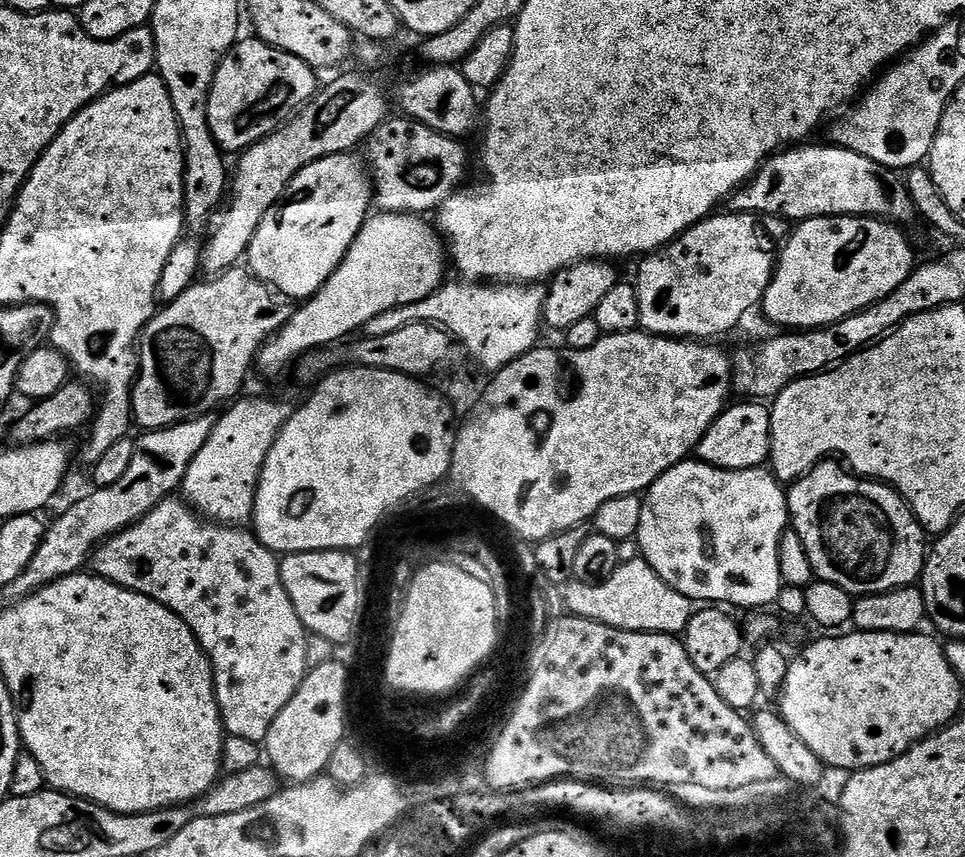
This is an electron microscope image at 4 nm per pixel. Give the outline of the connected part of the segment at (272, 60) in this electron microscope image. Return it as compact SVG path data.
M259 38L252 40L241 39L224 56L220 63L220 69L210 90L210 102L208 103L208 121L210 130L216 139L216 145L225 153L239 154L244 149L257 144L270 133L277 132L280 127L287 124L318 91L316 84L317 73L302 58L298 58L289 52L283 52L281 48L272 48Z

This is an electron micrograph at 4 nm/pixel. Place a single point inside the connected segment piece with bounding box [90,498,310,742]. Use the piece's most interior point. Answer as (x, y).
(226, 585)

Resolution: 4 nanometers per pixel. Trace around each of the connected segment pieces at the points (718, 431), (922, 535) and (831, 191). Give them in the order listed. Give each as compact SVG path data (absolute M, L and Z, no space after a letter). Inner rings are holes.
M740 402L725 407L710 430L700 439L695 455L715 468L746 470L759 468L772 454L772 413L763 403ZM733 407L733 408L732 408Z
M825 462L811 468L807 474L801 476L799 480L795 481L787 489L786 495L788 497L788 518L790 521L791 531L798 534L798 538L802 538L802 546L806 546L806 554L810 554L810 566L813 573L819 579L830 582L834 586L842 586L842 590L846 590L854 598L862 596L869 596L870 594L882 594L889 592L895 588L907 588L915 585L920 579L920 573L924 570L924 562L926 559L926 544L924 548L924 540L926 541L926 533L921 528L920 523L916 521L916 515L912 513L911 508L901 498L899 492L895 488L878 480L870 480L861 478L853 474L847 467L841 466L836 462Z
M812 143L789 146L771 156L755 177L730 197L731 211L778 216L785 222L819 216L868 216L872 220L908 226L917 219L907 183L901 177L899 180L893 169L849 148Z

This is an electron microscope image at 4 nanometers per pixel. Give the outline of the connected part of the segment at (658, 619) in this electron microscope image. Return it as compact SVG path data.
M643 558L621 564L601 584L577 584L563 589L564 604L573 616L590 618L611 628L627 632L661 632L667 636L679 637L686 630L694 611L694 601L674 590Z

